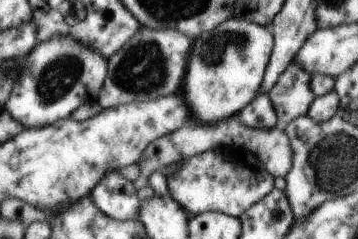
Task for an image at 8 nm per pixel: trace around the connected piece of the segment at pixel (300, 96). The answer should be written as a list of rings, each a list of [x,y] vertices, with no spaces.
[[[293,60],[279,75],[277,81],[267,93],[271,107],[277,117],[276,126],[282,129],[291,119],[306,115],[314,99],[309,91],[309,73],[301,71]]]

